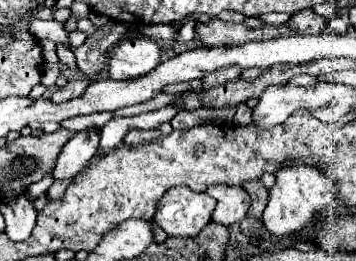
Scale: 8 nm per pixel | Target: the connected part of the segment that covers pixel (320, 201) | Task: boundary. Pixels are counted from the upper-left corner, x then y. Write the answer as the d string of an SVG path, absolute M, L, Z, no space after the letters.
M286 166L276 172L276 184L270 188L270 200L264 210L264 226L272 236L292 236L304 230L316 216L328 210L338 198L332 180L312 166Z

